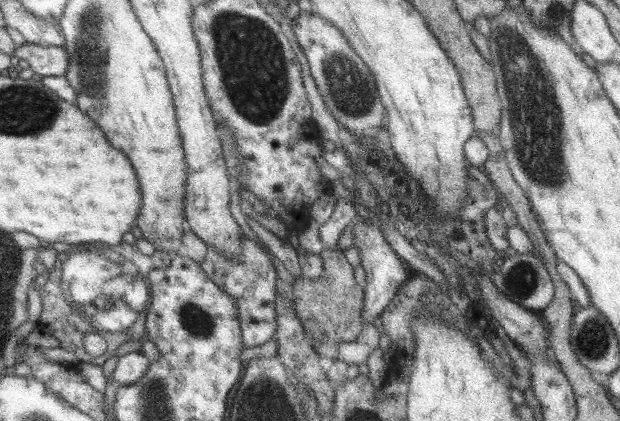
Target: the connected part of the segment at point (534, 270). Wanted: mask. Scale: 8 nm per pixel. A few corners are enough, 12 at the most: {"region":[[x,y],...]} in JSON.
{"region":[[504,257],[487,276],[510,301],[531,310],[553,298],[542,259]]}

